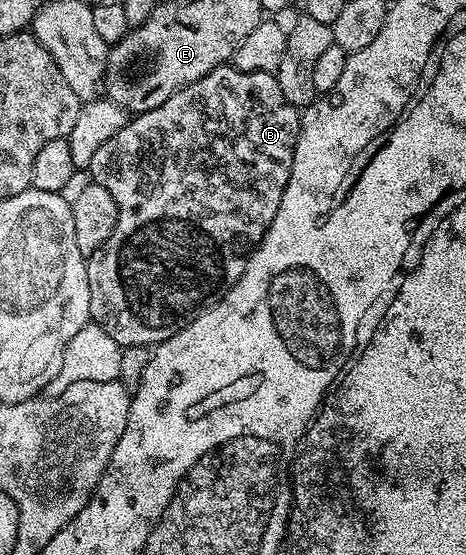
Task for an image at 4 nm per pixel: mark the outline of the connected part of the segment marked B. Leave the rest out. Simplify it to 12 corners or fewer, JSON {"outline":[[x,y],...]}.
{"outline":[[223,64],[108,136],[90,316],[153,347],[280,208],[299,107]]}

